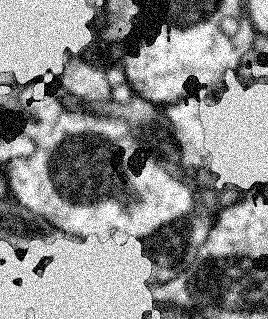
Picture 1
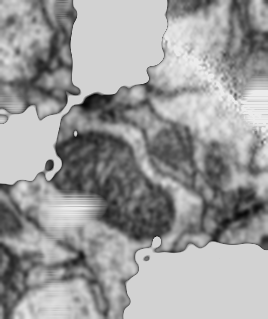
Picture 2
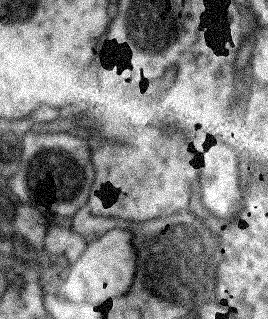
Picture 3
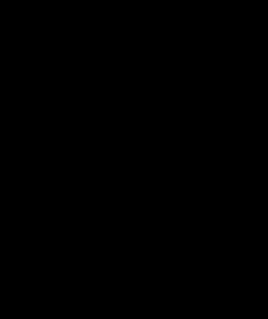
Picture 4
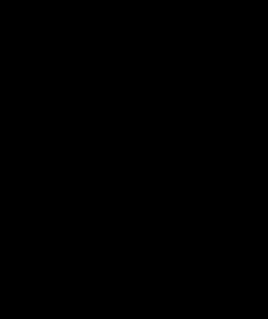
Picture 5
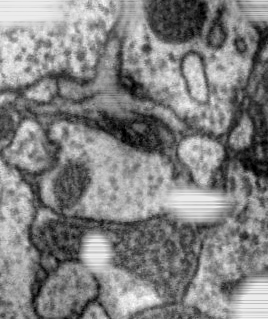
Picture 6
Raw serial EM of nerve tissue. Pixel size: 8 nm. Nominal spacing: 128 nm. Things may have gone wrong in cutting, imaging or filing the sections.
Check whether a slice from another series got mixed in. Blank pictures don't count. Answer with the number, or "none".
none

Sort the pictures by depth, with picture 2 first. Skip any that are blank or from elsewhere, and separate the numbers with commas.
2, 1, 6, 3

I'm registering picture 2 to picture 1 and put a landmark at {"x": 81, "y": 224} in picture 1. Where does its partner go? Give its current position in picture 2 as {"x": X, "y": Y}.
{"x": 89, "y": 231}

